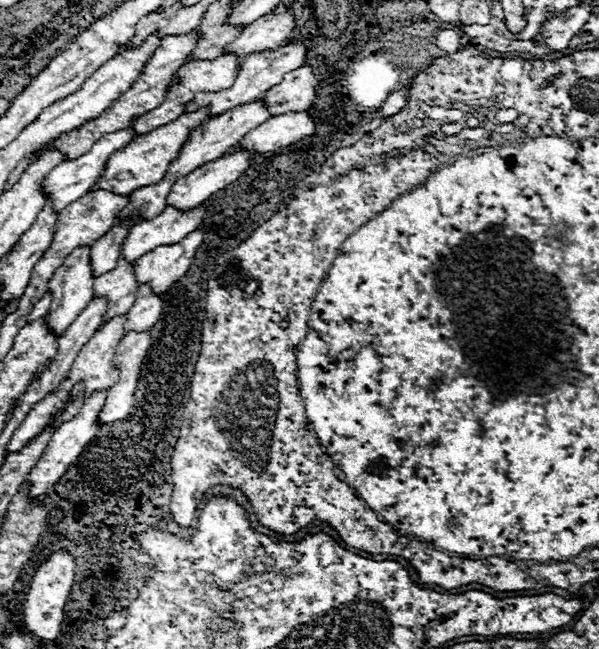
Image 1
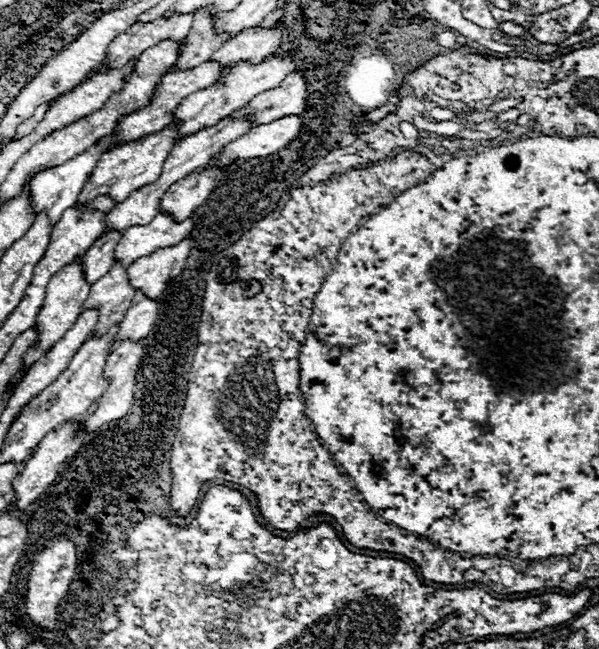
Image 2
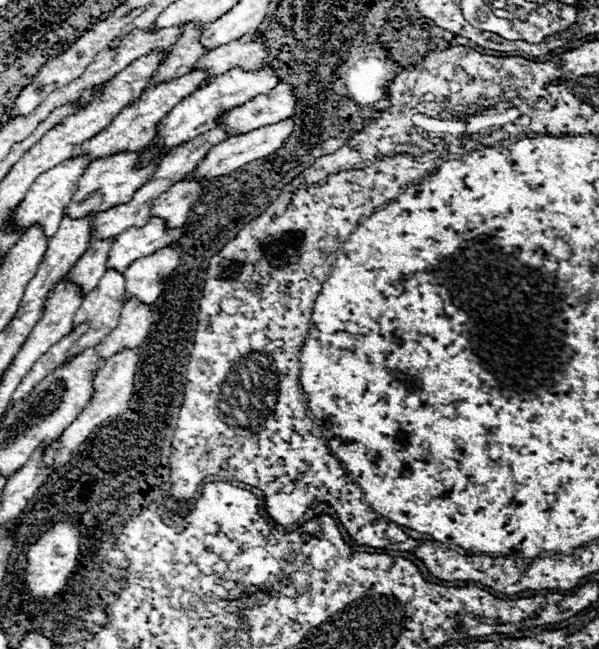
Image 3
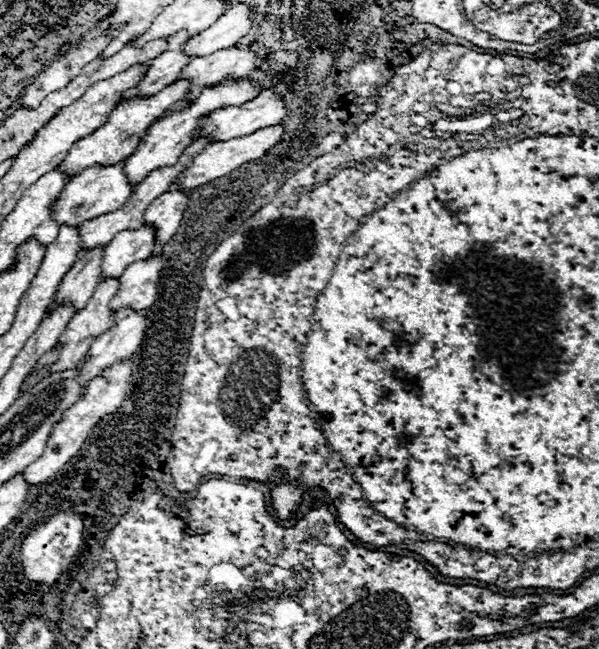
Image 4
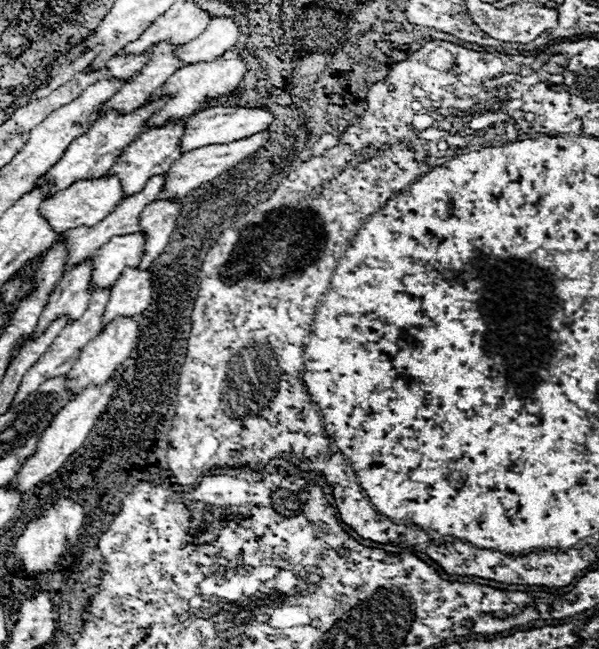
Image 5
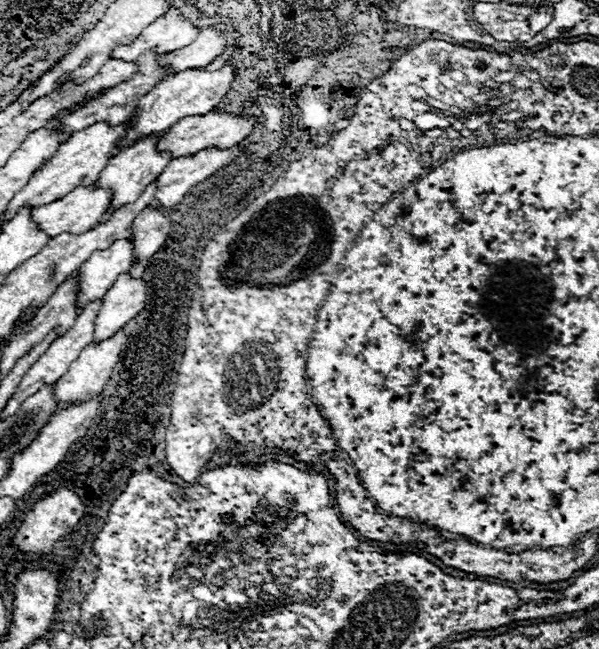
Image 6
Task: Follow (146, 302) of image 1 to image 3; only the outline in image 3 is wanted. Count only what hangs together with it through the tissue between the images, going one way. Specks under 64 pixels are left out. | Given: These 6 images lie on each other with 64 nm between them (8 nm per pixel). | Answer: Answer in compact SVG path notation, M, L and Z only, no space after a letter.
M130 298L122 308L118 326L98 344L98 356L108 360L120 348L138 348L152 326L152 306L142 304L138 298Z

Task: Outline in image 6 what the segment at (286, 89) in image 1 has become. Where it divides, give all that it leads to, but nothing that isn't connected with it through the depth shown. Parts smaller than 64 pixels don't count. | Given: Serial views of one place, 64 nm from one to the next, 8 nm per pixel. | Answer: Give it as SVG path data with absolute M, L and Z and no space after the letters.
M208 112L206 116L186 116L182 120L178 120L178 124L174 124L168 132L166 138L158 144L160 150L170 150L174 154L174 158L180 156L190 156L202 148L230 148L234 144L238 144L240 140L248 138L260 118L254 116L234 116L230 112Z

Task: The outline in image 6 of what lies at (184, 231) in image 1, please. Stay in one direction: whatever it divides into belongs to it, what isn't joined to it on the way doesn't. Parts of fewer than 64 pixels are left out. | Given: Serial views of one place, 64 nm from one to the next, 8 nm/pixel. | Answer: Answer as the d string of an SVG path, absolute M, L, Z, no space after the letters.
M130 238L116 240L108 250L94 252L94 256L90 256L90 260L78 268L82 278L78 294L80 308L84 308L94 298L102 298L108 288L112 288L116 278L132 268L132 250L134 242Z

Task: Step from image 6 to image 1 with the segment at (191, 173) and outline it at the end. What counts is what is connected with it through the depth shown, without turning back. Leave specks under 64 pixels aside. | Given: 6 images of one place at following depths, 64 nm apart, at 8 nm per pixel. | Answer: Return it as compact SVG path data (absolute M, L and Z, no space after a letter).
M286 112L272 116L266 124L260 124L250 132L250 136L238 142L240 148L248 148L260 154L286 148L304 136L314 134L314 118L308 112Z

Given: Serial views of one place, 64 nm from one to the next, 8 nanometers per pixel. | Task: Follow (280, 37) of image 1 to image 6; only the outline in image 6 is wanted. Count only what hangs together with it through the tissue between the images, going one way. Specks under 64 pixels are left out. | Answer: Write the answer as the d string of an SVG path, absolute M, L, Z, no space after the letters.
M226 64L218 70L212 70L212 72L208 72L204 68L190 68L190 70L178 72L174 76L168 76L166 80L162 80L162 84L158 84L158 88L154 88L154 92L148 92L140 100L136 112L130 116L136 126L128 132L126 140L122 140L120 148L114 150L114 156L122 150L122 146L130 146L130 144L134 144L134 140L138 140L142 136L164 132L172 124L176 124L180 118L210 112L222 100L222 96L226 96L234 78L236 78L236 68L230 64Z

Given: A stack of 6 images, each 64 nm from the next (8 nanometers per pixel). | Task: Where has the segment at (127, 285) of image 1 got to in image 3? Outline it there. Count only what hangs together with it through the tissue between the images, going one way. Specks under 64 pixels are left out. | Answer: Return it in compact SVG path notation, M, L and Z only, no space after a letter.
M108 270L98 286L84 298L74 316L74 328L80 322L90 322L88 332L70 348L70 356L76 356L88 346L96 346L112 328L118 326L120 310L126 304L126 280L120 272Z

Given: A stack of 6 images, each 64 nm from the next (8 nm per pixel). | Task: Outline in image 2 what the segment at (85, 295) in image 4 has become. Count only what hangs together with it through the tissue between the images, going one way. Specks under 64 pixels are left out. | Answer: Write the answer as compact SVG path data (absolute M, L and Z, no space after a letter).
M110 230L106 234L102 234L84 254L82 258L82 268L86 274L86 280L92 284L94 280L98 280L100 276L104 276L116 262L114 258L114 250L118 246L122 238L122 232Z

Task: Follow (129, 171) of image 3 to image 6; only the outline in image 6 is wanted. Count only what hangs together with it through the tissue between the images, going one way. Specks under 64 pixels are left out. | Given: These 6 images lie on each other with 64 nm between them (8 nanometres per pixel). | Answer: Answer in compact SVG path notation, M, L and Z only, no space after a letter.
M78 186L72 192L68 192L62 200L54 200L46 206L38 206L32 212L34 222L38 222L38 226L42 230L46 230L52 238L62 234L62 232L86 232L90 228L94 228L98 222L104 220L104 214L108 212L110 204L112 204L112 188L94 188L94 186Z

